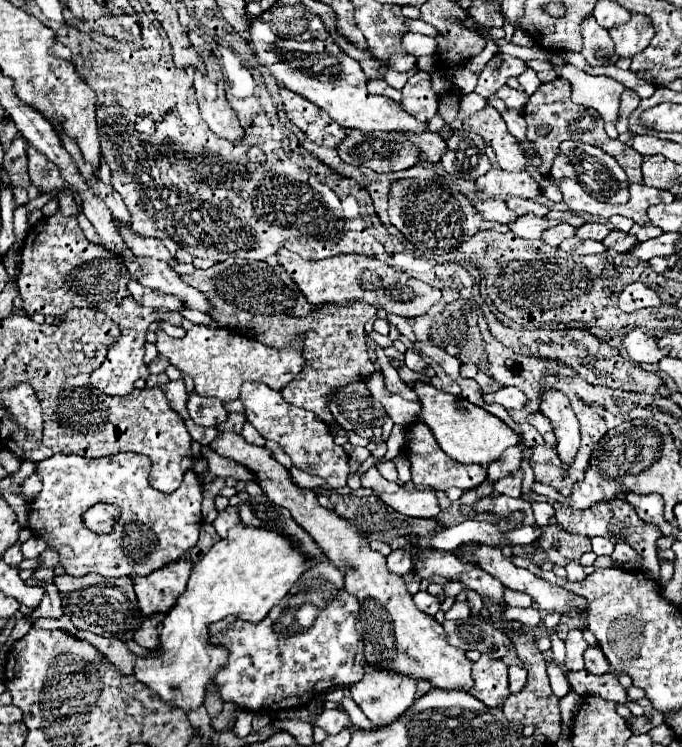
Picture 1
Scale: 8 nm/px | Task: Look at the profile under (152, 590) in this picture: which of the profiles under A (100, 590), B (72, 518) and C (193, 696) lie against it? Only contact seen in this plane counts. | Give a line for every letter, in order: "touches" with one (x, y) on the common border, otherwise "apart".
A: touches (137, 599)
B: touches (159, 568)
C: touches (183, 591)

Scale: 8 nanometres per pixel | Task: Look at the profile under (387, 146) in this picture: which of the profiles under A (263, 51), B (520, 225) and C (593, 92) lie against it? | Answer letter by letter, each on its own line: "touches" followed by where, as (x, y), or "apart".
A: touches (377, 130)
B: apart
C: apart

